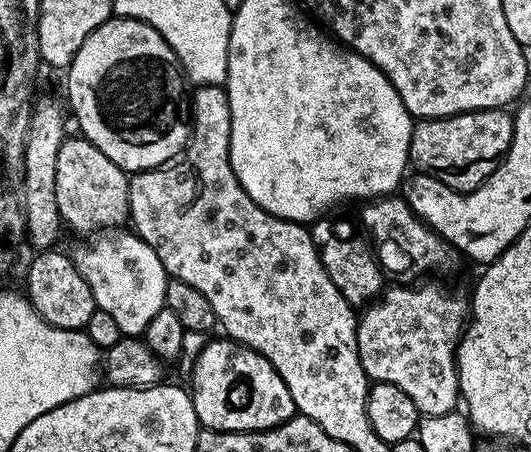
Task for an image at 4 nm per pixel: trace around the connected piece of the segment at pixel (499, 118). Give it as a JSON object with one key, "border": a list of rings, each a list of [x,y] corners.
{"border":[[[506,108],[478,109],[452,117],[429,117],[411,130],[410,164],[420,173],[429,173],[445,187],[459,193],[477,188],[509,151],[515,138],[515,122]]]}

